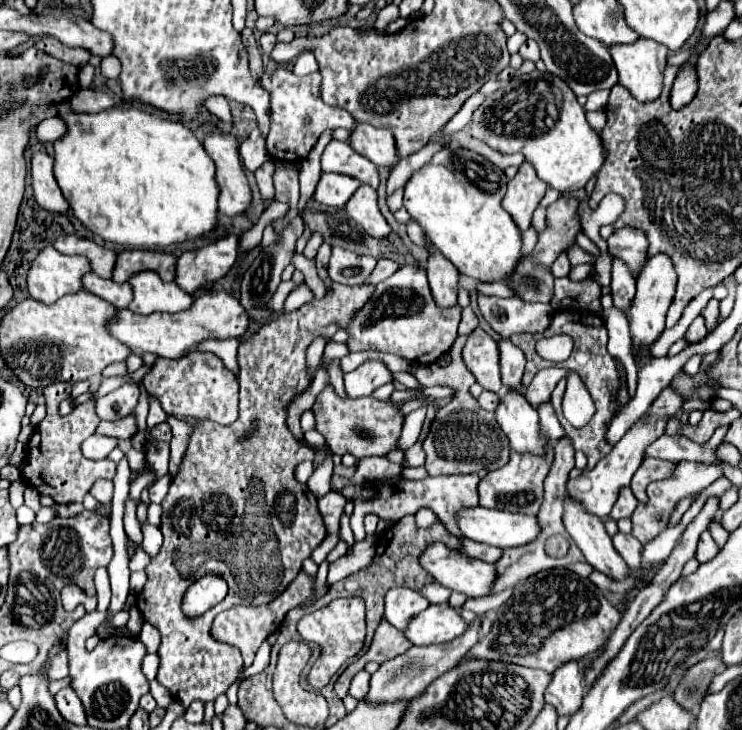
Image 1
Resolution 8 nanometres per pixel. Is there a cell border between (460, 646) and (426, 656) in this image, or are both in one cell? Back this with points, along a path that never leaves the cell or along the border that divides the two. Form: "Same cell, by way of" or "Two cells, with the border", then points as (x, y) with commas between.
Same cell, by way of (443, 653)

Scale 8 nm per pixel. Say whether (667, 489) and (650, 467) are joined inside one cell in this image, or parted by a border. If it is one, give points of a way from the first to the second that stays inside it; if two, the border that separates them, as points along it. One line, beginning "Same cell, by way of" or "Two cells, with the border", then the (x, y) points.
Two cells, with the border (639, 503), (647, 504), (649, 502), (649, 496), (647, 495), (648, 484), (671, 478), (676, 471), (677, 463)

